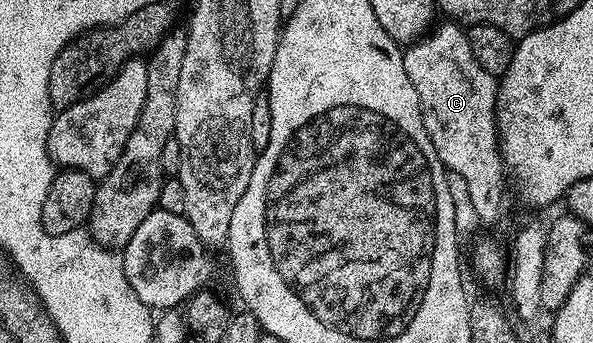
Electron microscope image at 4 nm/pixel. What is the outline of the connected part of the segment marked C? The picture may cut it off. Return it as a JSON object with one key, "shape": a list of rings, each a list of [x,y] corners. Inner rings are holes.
{"shape":[[[458,23],[445,24],[435,24],[425,36],[413,42],[403,52],[404,71],[408,71],[412,87],[416,87],[424,127],[432,139],[432,147],[436,147],[436,155],[455,178],[458,176],[466,184],[466,197],[470,200],[475,215],[484,224],[490,225],[493,221],[500,220],[506,213],[508,170],[502,161],[496,116],[499,82],[492,75],[488,75],[488,71],[484,71],[480,63],[476,63],[476,55],[472,55],[472,47],[466,38],[466,29]]]}

